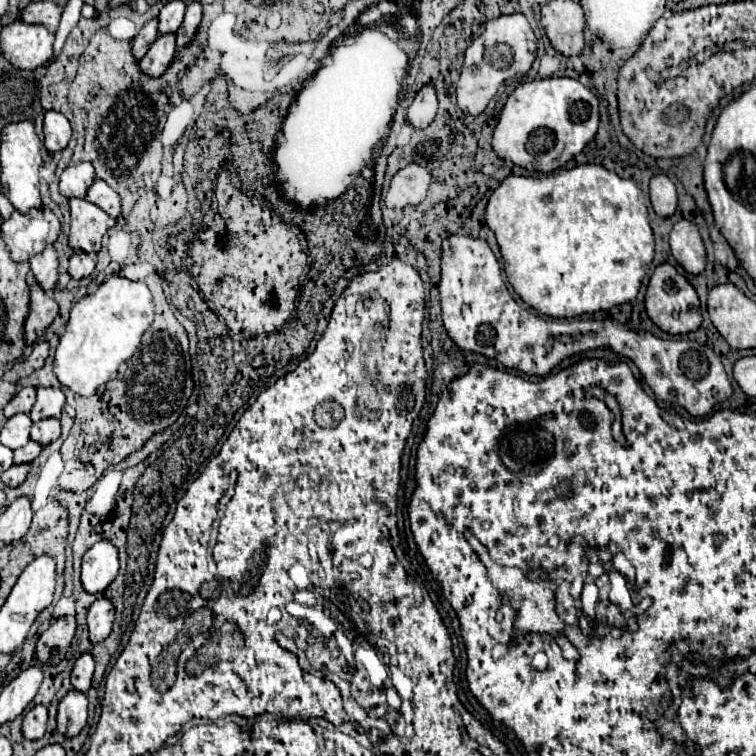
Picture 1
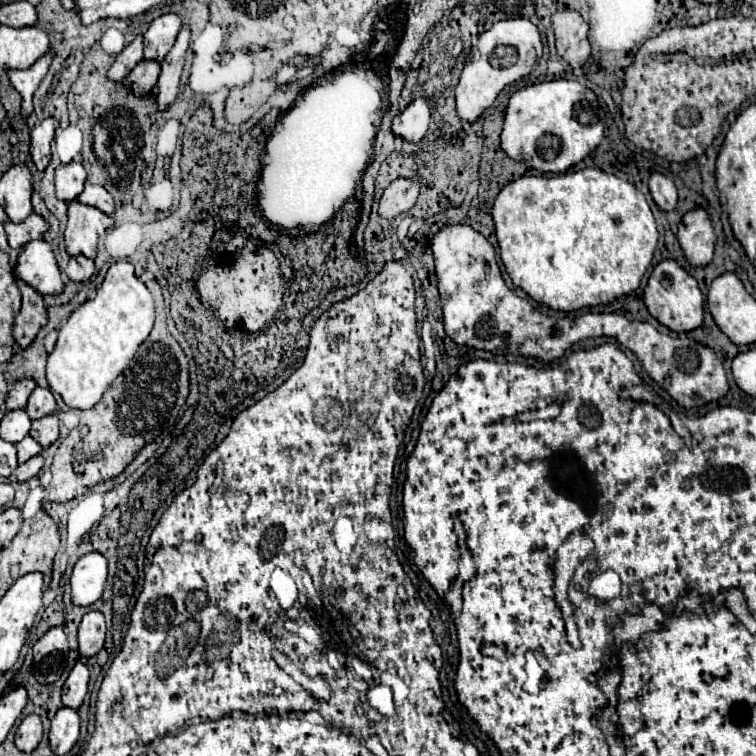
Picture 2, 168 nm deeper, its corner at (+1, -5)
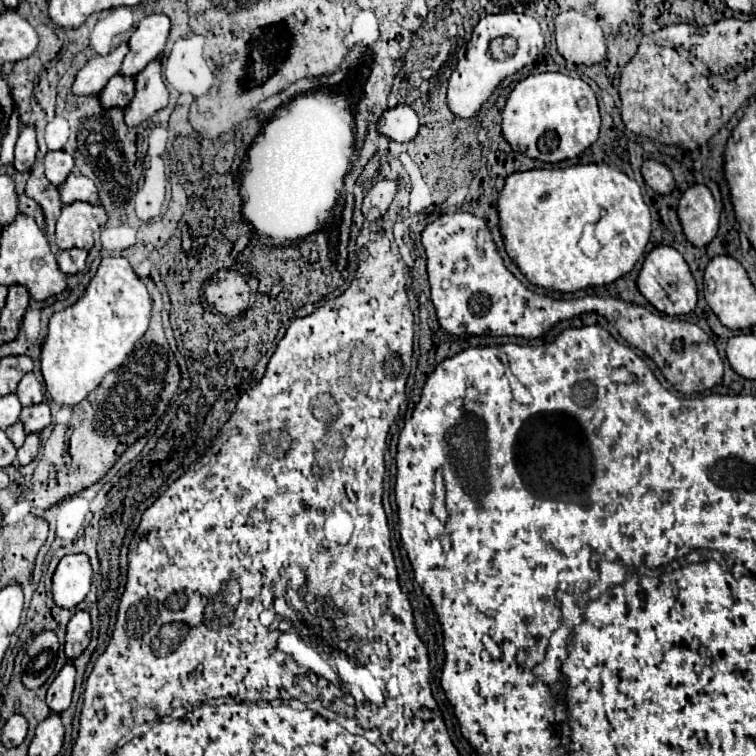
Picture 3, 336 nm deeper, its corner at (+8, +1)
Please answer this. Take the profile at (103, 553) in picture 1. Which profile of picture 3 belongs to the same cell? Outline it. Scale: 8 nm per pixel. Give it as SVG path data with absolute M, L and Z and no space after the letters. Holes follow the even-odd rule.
M70 554L64 556L52 578L54 602L62 608L78 606L92 584L92 566L86 554Z

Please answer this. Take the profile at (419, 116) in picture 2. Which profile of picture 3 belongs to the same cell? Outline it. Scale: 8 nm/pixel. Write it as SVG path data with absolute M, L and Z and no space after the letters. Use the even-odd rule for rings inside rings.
M398 104L380 116L378 132L396 142L408 142L418 134L418 116L408 104Z

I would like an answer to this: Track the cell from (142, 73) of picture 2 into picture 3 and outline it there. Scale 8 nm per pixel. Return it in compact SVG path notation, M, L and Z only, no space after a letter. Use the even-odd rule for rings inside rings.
M116 74L114 78L110 78L106 88L100 92L100 100L102 100L104 108L110 108L110 106L126 108L132 100L134 92L136 92L136 80L132 76Z

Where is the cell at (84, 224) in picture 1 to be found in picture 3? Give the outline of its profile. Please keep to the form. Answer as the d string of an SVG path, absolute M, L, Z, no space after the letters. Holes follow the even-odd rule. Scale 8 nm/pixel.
M72 202L62 206L62 214L56 222L56 244L62 250L94 246L94 230L100 230L107 222L107 214L101 205L88 202Z

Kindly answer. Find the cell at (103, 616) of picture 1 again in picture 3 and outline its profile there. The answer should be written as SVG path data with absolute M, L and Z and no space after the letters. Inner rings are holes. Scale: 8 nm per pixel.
M78 610L70 622L68 622L68 630L66 630L66 656L68 660L78 658L86 646L90 644L90 632L92 632L92 624L90 624L90 612L86 610Z

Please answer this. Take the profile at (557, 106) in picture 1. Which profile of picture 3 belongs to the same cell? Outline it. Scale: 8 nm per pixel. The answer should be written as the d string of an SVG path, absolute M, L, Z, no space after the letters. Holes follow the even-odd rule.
M560 72L528 76L510 92L502 110L502 134L512 150L542 162L576 158L598 140L600 112L594 90L580 78Z

